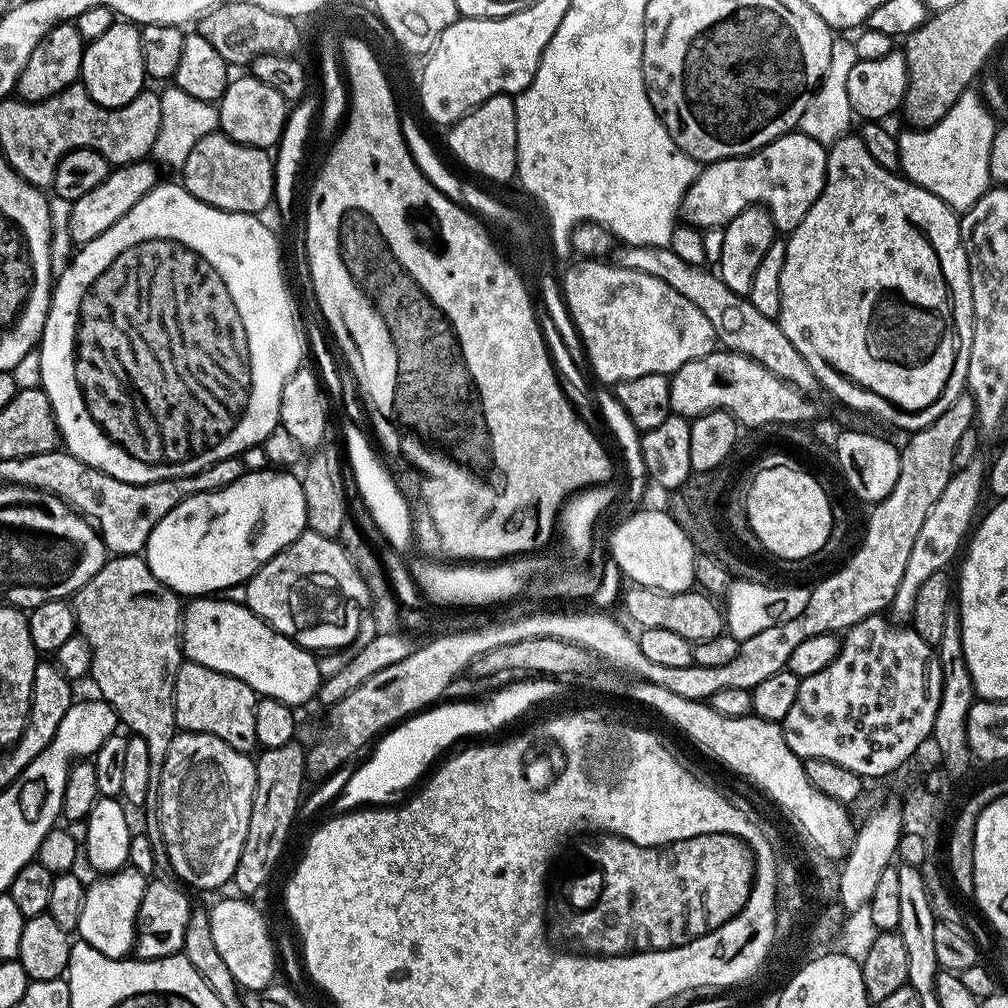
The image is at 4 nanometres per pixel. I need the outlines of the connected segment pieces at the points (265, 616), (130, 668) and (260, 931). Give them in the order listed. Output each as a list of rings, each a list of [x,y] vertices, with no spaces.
[[[311,530],[304,531],[294,542],[290,542],[278,554],[274,554],[274,558],[267,560],[249,578],[244,590],[243,599],[255,616],[262,618],[275,632],[295,638],[309,650],[355,645],[359,632],[359,614],[362,611],[360,603],[368,600],[366,586],[339,539]]]
[[[143,555],[134,556],[117,556],[105,559],[102,567],[98,570],[98,574],[94,574],[94,578],[90,578],[90,582],[86,582],[71,597],[70,600],[74,614],[76,615],[76,627],[79,635],[86,638],[86,642],[92,651],[92,670],[90,679],[96,683],[99,695],[116,709],[116,714],[121,725],[124,724],[129,733],[133,736],[141,736],[146,742],[146,750],[150,750],[150,786],[153,790],[159,789],[162,782],[162,766],[166,762],[166,754],[170,754],[170,742],[175,738],[178,731],[176,727],[176,675],[182,663],[182,600],[177,593],[168,588],[159,580],[154,578],[154,574],[150,570],[147,560]]]
[[[236,898],[240,900],[220,900],[216,905],[211,905],[208,908],[208,917],[210,918],[210,935],[214,938],[214,947],[218,949],[218,954],[222,958],[222,962],[226,962],[226,967],[230,969],[230,974],[234,974],[237,984],[240,985],[241,989],[247,990],[248,992],[261,992],[263,988],[269,988],[277,979],[276,976],[276,948],[272,945],[272,932],[268,929],[268,920],[259,912],[258,909],[252,905],[253,901],[248,898]]]

